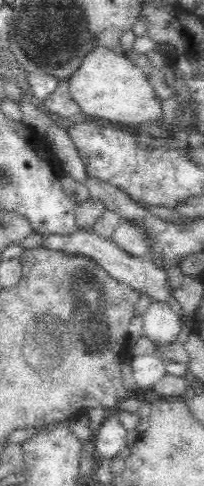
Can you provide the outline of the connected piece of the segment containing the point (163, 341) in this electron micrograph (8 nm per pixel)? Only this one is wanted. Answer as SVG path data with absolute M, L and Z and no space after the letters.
M153 302L143 315L144 333L156 347L170 348L183 330L182 318L164 302Z

